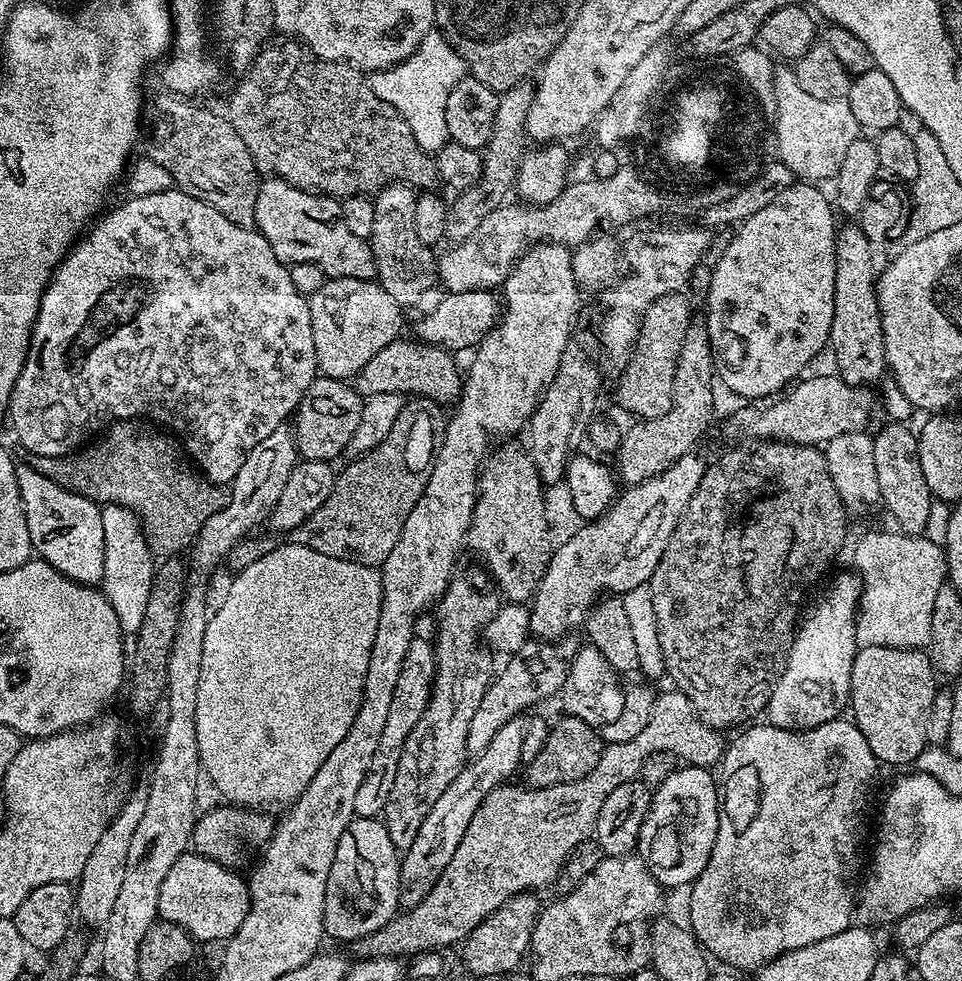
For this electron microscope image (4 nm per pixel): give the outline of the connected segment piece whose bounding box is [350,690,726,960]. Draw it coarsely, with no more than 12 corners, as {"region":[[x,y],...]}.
{"region":[[686,694],[574,782],[500,784],[418,906],[353,957],[459,945],[541,890],[595,833],[602,802],[668,752],[721,763],[726,740]]}

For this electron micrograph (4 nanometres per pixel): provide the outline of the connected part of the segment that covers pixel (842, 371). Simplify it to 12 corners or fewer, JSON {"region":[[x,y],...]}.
{"region":[[836,233],[830,352],[847,384],[885,375],[874,246]]}

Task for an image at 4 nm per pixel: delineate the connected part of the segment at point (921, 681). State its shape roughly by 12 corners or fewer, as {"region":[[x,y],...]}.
{"region":[[857,647],[850,716],[881,765],[928,744],[927,651]]}

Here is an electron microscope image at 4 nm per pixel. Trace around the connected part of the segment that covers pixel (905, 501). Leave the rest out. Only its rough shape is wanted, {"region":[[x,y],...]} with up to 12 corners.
{"region":[[900,422],[872,436],[880,504],[918,536],[934,497],[915,431]]}

